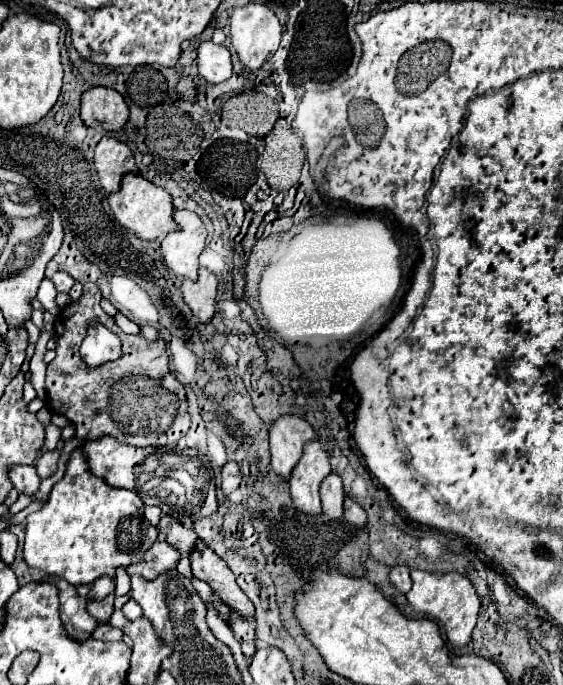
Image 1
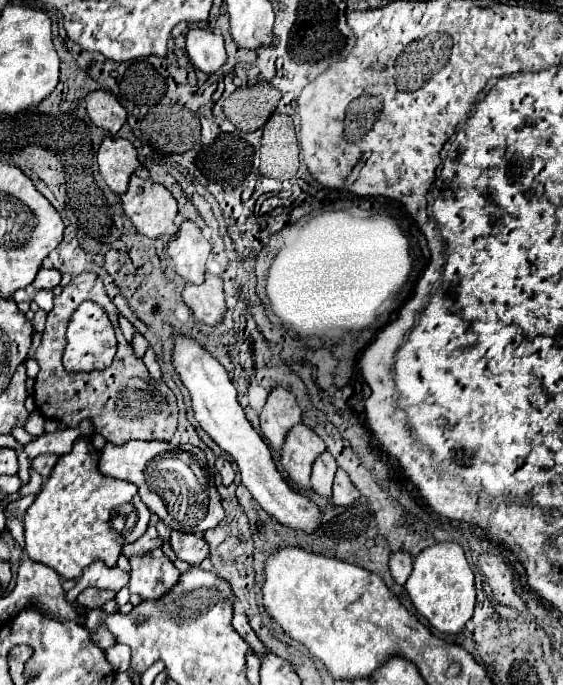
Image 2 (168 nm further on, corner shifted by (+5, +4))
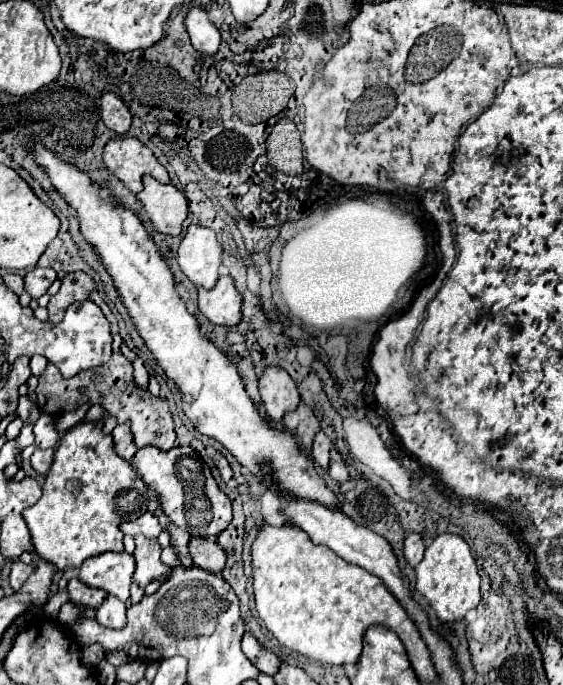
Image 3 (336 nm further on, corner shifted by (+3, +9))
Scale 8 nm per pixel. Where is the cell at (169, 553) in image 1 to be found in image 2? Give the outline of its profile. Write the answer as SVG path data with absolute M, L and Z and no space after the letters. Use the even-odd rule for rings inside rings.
M150 524L148 530L146 530L138 540L134 540L134 542L130 542L130 544L124 544L122 554L130 558L130 556L134 556L134 554L144 554L144 552L148 552L148 550L152 550L152 548L160 548L160 546L162 546L162 540L160 540L158 534L156 534L156 526Z

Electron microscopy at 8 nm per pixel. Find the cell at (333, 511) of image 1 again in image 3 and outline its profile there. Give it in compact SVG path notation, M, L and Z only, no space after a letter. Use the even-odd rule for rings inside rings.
M320 431L320 433L314 437L312 459L314 459L314 463L316 463L322 471L328 471L328 463L330 463L330 449L332 449L330 439Z

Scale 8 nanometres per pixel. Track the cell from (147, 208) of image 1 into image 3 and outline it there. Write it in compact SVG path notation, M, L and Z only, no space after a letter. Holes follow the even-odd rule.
M152 175L142 177L144 189L136 195L144 205L156 231L180 235L182 221L188 215L186 197L172 183L158 183Z

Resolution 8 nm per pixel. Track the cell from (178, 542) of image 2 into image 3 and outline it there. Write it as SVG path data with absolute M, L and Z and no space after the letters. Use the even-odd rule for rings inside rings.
M190 539L188 551L190 551L190 557L194 559L194 565L212 573L222 571L226 563L226 553L212 539Z

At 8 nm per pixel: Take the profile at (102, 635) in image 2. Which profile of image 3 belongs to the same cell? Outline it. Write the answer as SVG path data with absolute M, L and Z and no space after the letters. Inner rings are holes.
M112 595L96 609L96 621L106 629L120 629L126 623L126 605Z

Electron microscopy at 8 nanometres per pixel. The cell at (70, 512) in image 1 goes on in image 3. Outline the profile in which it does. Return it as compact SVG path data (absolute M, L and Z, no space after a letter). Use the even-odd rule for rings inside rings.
M78 423L76 427L68 429L62 437L60 437L60 443L56 447L56 453L54 453L54 463L46 475L46 481L42 485L42 497L28 509L24 509L24 519L28 523L28 529L30 529L30 535L32 535L32 545L34 545L34 551L48 563L52 563L54 567L58 567L58 571L68 571L68 569L76 569L80 567L88 557L94 557L94 555L100 555L100 553L106 553L106 551L122 551L122 531L120 531L120 523L122 521L130 521L130 519L136 519L138 515L142 515L146 511L146 485L144 481L138 477L138 473L134 471L134 467L116 455L114 447L112 447L112 435L104 435L102 433L102 425L100 423Z

